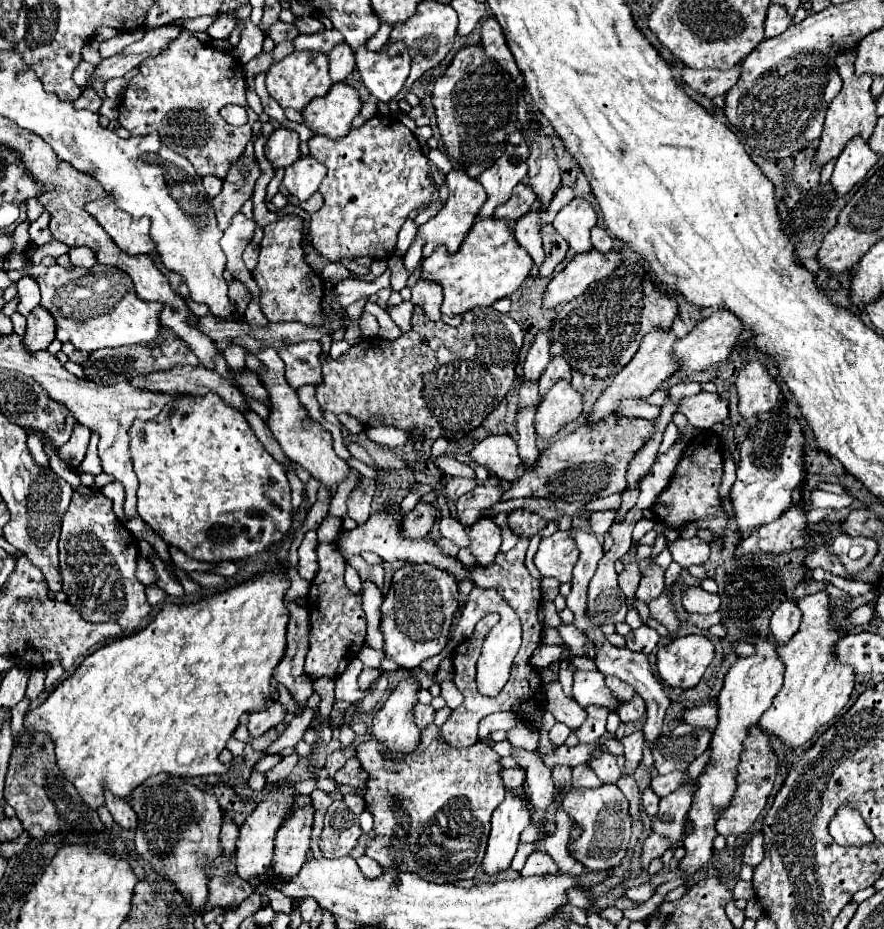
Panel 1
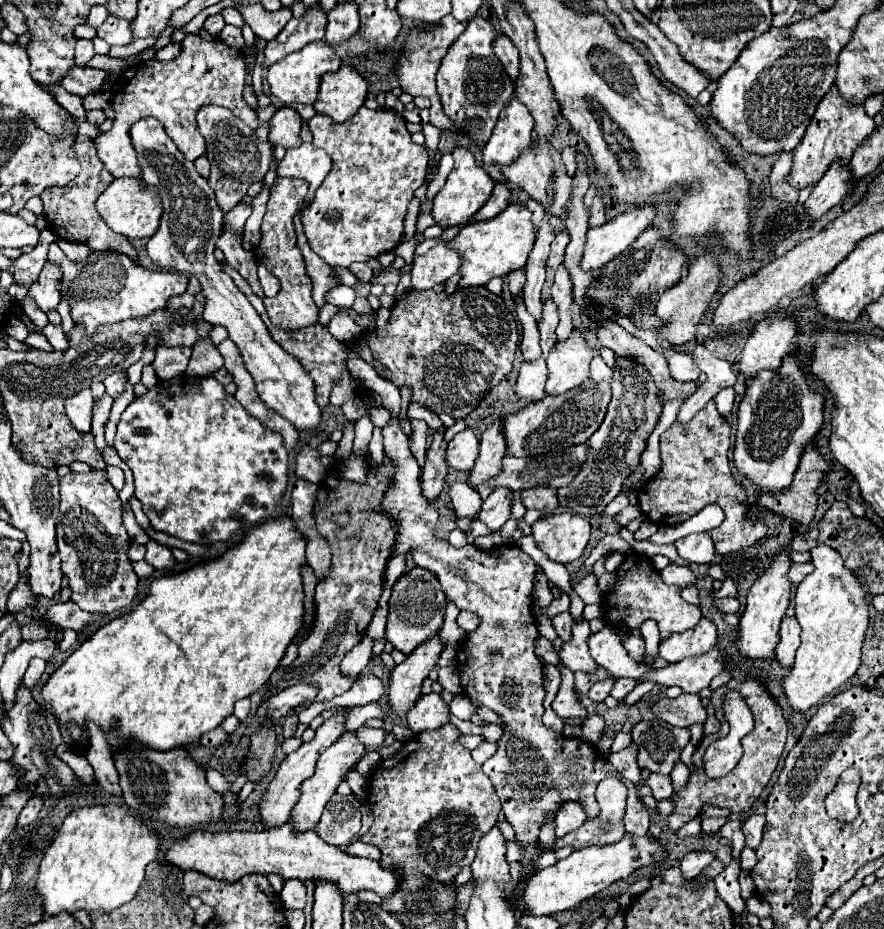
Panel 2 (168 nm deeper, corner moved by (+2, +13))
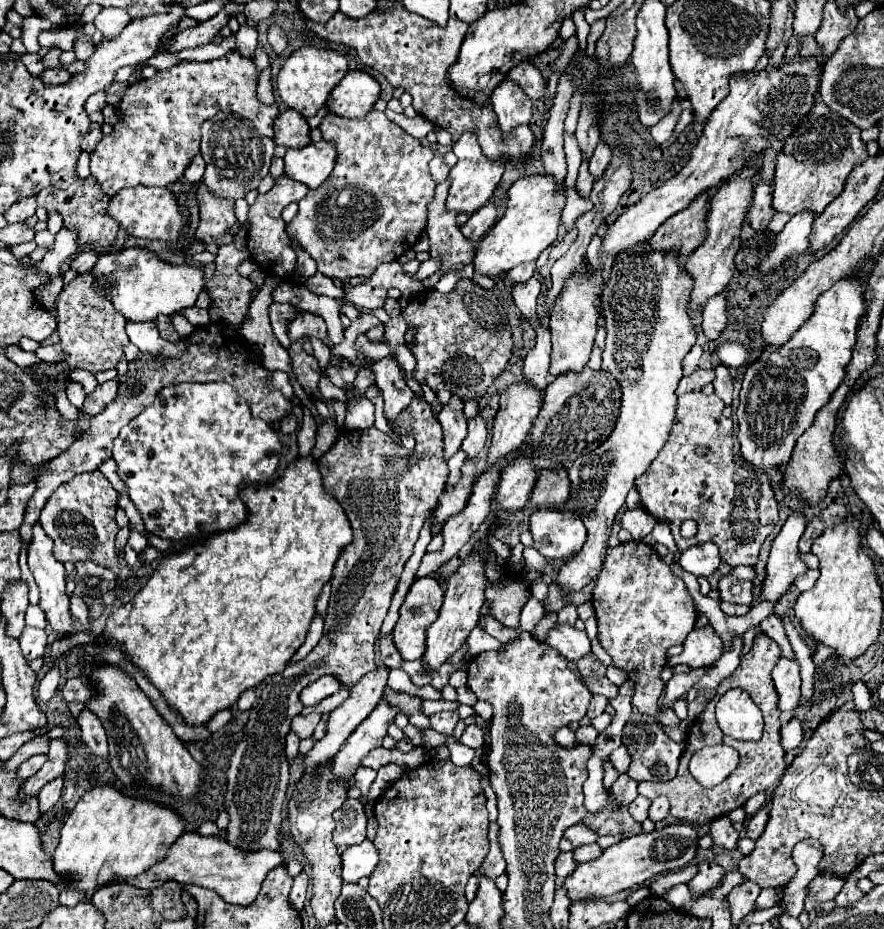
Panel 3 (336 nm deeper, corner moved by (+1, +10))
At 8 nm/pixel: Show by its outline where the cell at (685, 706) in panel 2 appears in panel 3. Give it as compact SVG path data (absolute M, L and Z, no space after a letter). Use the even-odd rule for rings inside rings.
M628 541L608 549L592 595L600 645L612 657L612 665L624 669L628 679L634 681L632 705L640 713L656 717L660 713L658 697L664 691L660 673L668 659L666 651L672 645L684 643L698 617L688 587L672 573L670 565L660 559L652 545Z

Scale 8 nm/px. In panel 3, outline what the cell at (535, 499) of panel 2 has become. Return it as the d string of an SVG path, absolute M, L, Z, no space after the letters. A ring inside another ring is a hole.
M564 467L560 469L542 469L538 475L538 481L534 485L534 491L530 495L530 503L536 507L548 507L548 509L562 509L564 503L570 497L570 479L568 471Z

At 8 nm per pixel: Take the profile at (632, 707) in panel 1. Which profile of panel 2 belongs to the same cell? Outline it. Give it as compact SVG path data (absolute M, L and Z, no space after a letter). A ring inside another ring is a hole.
M619 678L611 690L611 696L617 698L617 700L623 700L629 692L633 692L637 688L639 680L633 680L633 678Z

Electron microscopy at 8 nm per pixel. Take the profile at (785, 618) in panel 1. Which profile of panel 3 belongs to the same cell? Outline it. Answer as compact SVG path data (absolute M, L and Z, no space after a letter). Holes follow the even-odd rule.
M780 659L772 671L772 679L778 691L778 709L782 713L792 713L800 701L800 667L792 659Z

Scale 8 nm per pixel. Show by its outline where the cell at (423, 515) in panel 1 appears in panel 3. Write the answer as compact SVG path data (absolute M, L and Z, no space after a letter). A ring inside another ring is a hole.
M452 397L446 405L438 411L438 421L444 429L444 459L450 459L462 445L466 437L466 417L464 417L464 403L458 397Z

